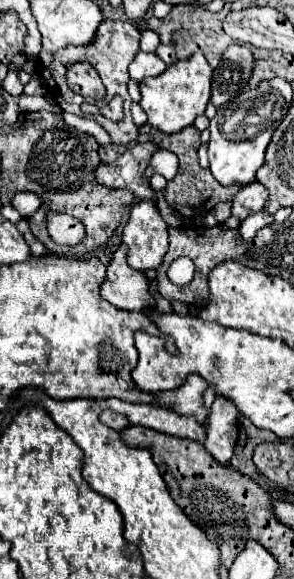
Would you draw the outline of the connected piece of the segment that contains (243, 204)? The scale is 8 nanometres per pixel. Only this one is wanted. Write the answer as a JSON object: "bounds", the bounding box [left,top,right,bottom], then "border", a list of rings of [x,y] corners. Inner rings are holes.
{"bounds":[232,182,268,220],"border":[[[260,182],[242,186],[232,200],[232,216],[236,216],[238,220],[246,220],[250,214],[256,214],[262,210],[266,198],[268,198],[268,190]]]}

